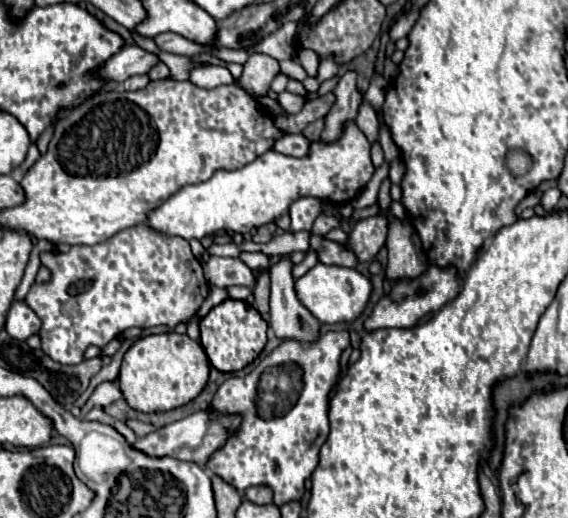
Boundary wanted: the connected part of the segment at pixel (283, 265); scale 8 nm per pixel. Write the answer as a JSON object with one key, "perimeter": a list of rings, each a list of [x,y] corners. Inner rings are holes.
{"perimeter":[[[288,259],[276,263],[270,269],[270,281],[272,281],[272,293],[270,293],[270,327],[274,335],[282,341],[294,339],[300,341],[302,345],[310,345],[320,337],[320,321],[302,305],[302,301],[296,295],[294,289],[294,277],[292,277],[292,263]]]}

